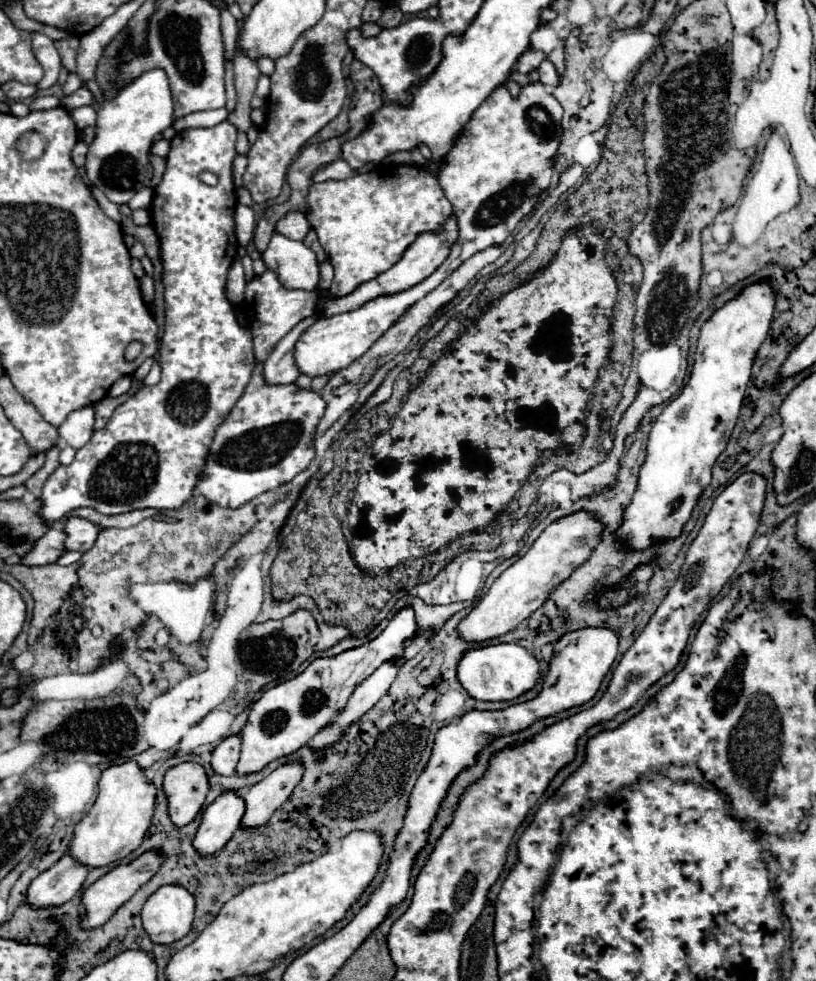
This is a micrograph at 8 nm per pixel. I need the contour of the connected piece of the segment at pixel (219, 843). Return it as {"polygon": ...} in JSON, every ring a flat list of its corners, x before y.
{"polygon":[[237,792,221,794,203,812,201,826,193,838,193,848,199,856,217,854,235,834,245,814,245,802]]}

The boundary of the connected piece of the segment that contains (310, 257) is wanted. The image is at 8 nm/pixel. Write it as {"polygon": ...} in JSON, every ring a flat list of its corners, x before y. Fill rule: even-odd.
{"polygon":[[273,234,269,248,263,252,267,268,275,270,281,284,289,290,313,290,319,282,319,264,315,252,303,242]]}

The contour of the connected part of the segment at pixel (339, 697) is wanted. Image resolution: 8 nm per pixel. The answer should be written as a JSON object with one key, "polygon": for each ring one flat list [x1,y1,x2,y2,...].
{"polygon":[[407,606,393,616,389,626,375,640,359,648,341,652,333,658,317,658,299,676,263,692,263,696,253,704,249,720,241,732,243,748,237,772,241,776,261,772,267,764,275,762,277,758,289,756,299,748,307,746,307,742,347,704,357,684,361,684,367,676,371,676,381,664,405,656,403,644,405,640,415,636,415,630,417,626,413,608]]}

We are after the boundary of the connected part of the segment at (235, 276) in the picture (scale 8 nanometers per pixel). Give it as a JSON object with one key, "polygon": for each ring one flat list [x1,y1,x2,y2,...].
{"polygon":[[235,260,231,270,229,270,229,280,227,280,227,298,231,304,241,304,243,302,243,292,245,292,245,272,241,260]]}

